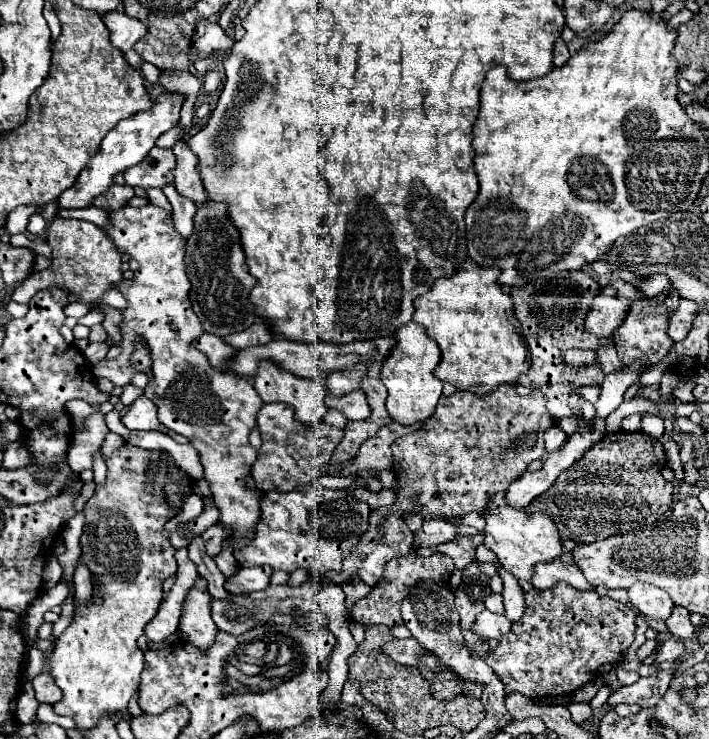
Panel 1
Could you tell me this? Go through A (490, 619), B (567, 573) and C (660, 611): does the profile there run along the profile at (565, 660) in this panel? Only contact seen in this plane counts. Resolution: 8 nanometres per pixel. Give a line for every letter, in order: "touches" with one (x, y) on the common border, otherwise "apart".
A: touches (506, 632)
B: touches (566, 583)
C: touches (634, 609)

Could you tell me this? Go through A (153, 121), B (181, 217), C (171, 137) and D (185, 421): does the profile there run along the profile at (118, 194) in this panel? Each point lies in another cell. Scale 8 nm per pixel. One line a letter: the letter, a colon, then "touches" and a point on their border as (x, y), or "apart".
A: touches (102, 192)
B: apart
C: apart
D: touches (118, 208)

